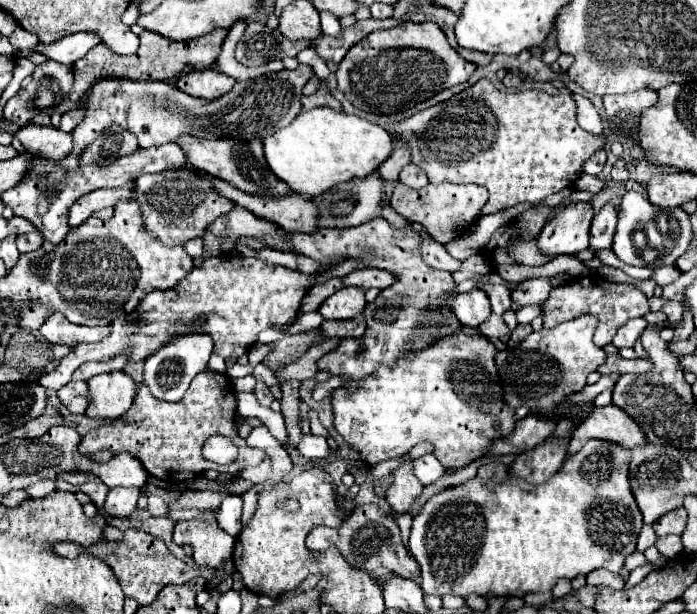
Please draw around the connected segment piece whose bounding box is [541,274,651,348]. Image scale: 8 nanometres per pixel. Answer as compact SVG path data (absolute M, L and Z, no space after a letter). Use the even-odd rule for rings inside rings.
M589 274L585 278L575 278L561 288L553 288L549 298L541 304L543 328L553 328L553 326L557 326L565 320L573 320L573 318L583 316L583 314L597 316L599 326L595 330L595 344L601 346L601 348L611 344L611 340L613 340L615 332L621 328L621 324L625 324L631 318L645 316L649 310L651 310L649 300L639 288L635 288L633 284L609 282L607 278L601 278L599 274Z

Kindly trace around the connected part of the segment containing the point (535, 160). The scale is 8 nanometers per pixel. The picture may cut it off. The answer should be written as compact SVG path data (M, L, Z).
M481 78L471 88L455 94L453 98L421 110L411 118L393 124L395 134L411 148L411 162L417 164L429 178L429 182L455 182L455 184L479 184L489 190L489 200L481 214L495 214L499 210L517 206L521 202L537 204L545 196L555 194L575 184L581 176L583 164L605 146L605 136L593 136L577 124L577 108L571 94L551 96L541 90L525 90L505 94L493 88L487 78Z

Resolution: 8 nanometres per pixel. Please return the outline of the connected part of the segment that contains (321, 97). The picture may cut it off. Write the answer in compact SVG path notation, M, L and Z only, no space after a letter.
M317 90L311 96L303 96L301 104L303 104L303 110L301 112L307 112L307 110L317 108L317 106L329 106L333 110L339 110L341 108L341 104L331 96L331 92L325 92L325 90Z

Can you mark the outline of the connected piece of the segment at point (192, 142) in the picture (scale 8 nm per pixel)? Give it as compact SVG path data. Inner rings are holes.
M181 136L177 140L181 148L185 148L185 154L189 158L189 164L197 170L215 176L219 180L229 182L231 186L239 188L245 194L253 194L259 198L281 198L293 194L293 190L279 180L271 168L267 166L265 154L263 154L263 140L251 140L251 142L239 142L239 140L197 140L193 136Z

